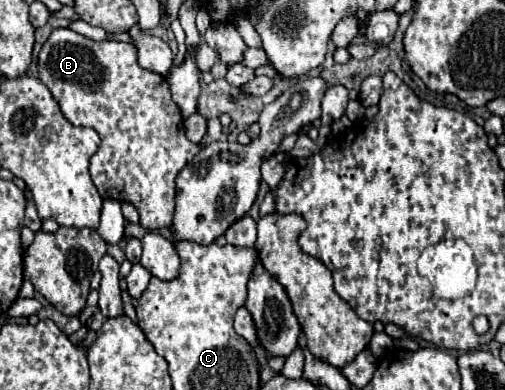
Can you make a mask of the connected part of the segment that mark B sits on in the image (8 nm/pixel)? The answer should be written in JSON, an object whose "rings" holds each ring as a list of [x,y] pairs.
{"rings":[[[68,27],[52,31],[38,55],[38,77],[58,101],[64,117],[72,125],[94,129],[102,145],[90,159],[90,175],[102,199],[132,203],[140,213],[140,225],[160,231],[172,223],[176,205],[176,175],[200,153],[200,145],[184,135],[184,119],[170,97],[168,81],[138,65],[138,49],[132,43],[92,41]]]}

